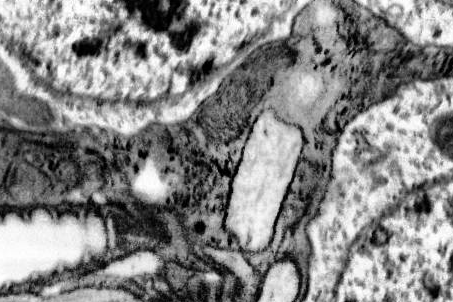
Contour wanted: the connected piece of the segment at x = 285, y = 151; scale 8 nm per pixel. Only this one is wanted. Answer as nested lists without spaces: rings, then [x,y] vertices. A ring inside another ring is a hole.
[[[263,111],[245,143],[243,159],[231,181],[231,195],[225,215],[225,231],[237,239],[243,253],[263,253],[275,231],[275,221],[289,191],[297,161],[303,149],[303,133],[299,127],[287,125],[277,119],[273,111]]]

